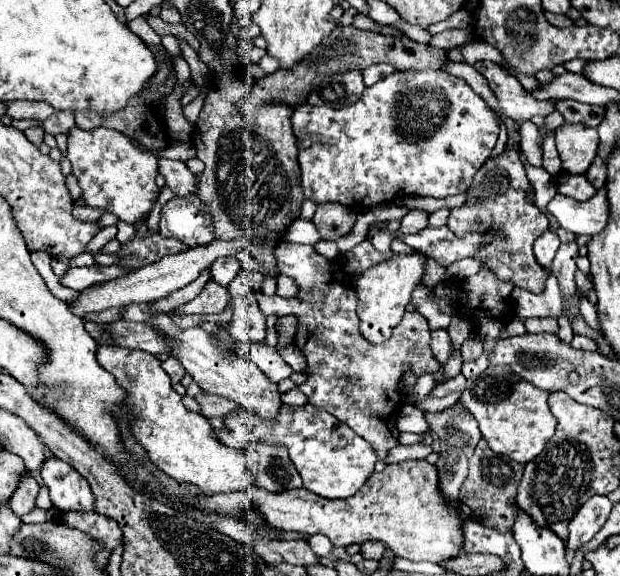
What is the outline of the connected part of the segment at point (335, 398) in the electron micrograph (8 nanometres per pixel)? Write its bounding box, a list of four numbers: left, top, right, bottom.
[259,244,445,460]

